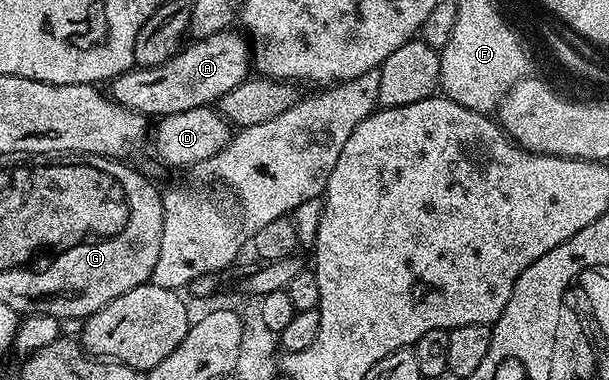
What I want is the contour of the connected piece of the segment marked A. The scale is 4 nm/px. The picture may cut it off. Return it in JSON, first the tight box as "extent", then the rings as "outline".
{"extent":[109,28,249,116],"outline":[[[228,28],[200,42],[192,41],[184,45],[178,54],[156,66],[140,66],[126,74],[118,74],[109,83],[110,97],[125,109],[136,110],[144,116],[189,112],[189,108],[218,103],[229,88],[237,88],[237,84],[249,76],[248,41],[242,33],[234,34],[233,31]]]}

